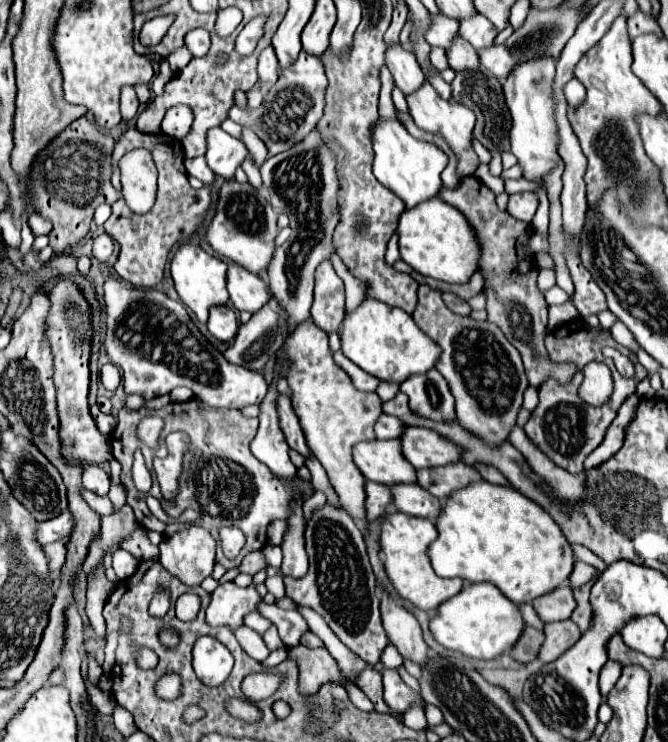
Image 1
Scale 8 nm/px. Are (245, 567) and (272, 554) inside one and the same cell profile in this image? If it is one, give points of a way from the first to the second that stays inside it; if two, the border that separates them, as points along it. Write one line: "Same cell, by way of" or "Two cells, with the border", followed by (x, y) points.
Two cells, with the border (261, 550), (264, 553), (264, 558), (268, 566)

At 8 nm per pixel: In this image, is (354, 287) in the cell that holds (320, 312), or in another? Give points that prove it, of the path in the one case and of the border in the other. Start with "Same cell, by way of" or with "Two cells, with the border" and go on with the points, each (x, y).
Two cells, with the border (329, 259), (331, 260), (331, 263), (333, 264), (333, 267), (335, 268), (337, 275), (343, 280), (344, 283), (344, 290), (346, 293), (346, 312)

